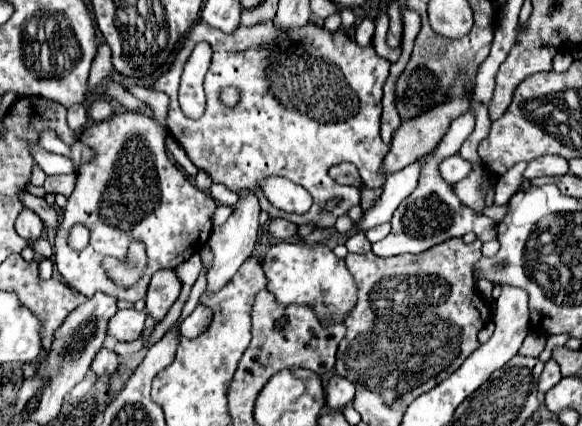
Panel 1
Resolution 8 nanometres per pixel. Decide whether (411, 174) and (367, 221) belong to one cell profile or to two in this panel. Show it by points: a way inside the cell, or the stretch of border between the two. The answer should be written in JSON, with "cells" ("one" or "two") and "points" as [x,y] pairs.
{"cells":"one","points":[[392,199]]}

